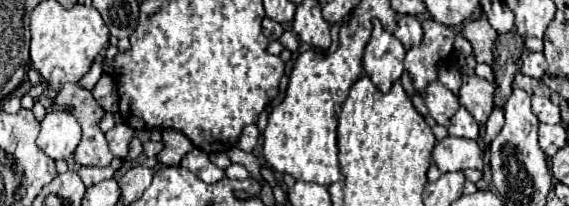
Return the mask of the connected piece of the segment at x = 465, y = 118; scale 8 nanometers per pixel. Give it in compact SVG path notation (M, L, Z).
M459 107L459 111L453 115L449 135L467 137L467 139L477 139L479 137L479 125L475 123L473 115L465 107Z

